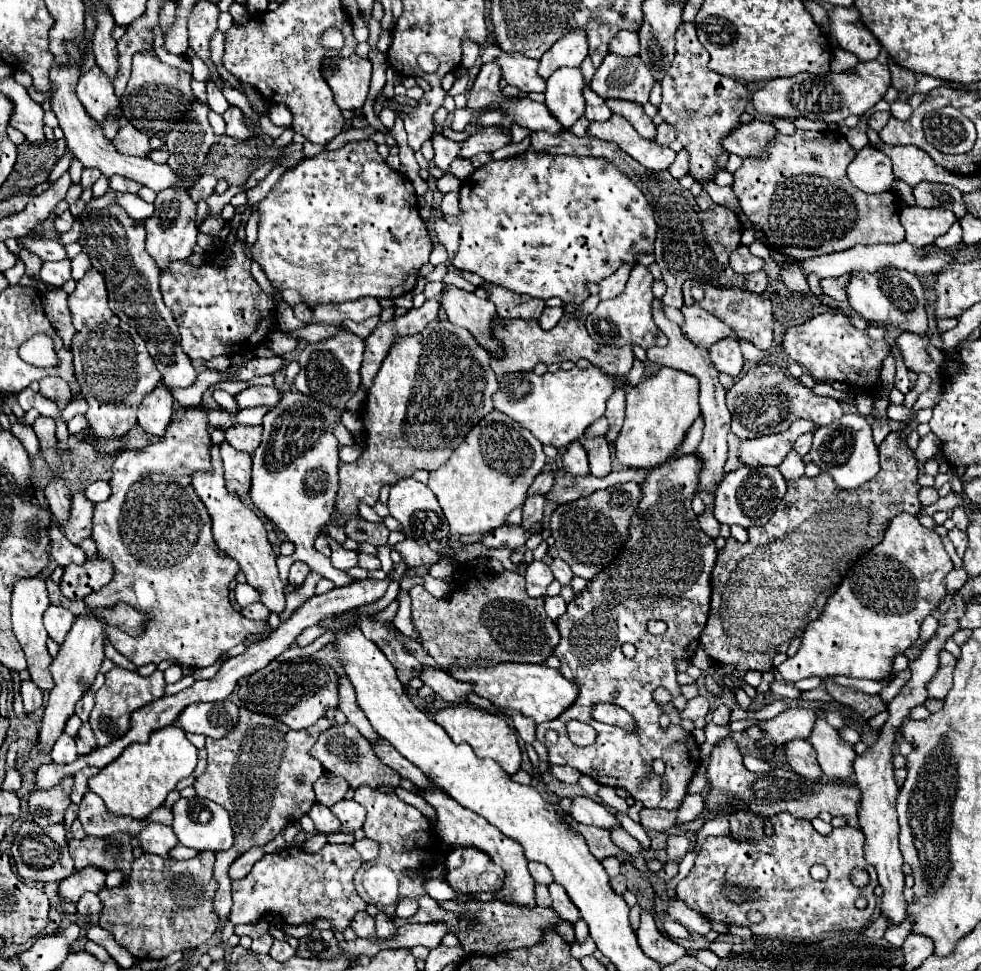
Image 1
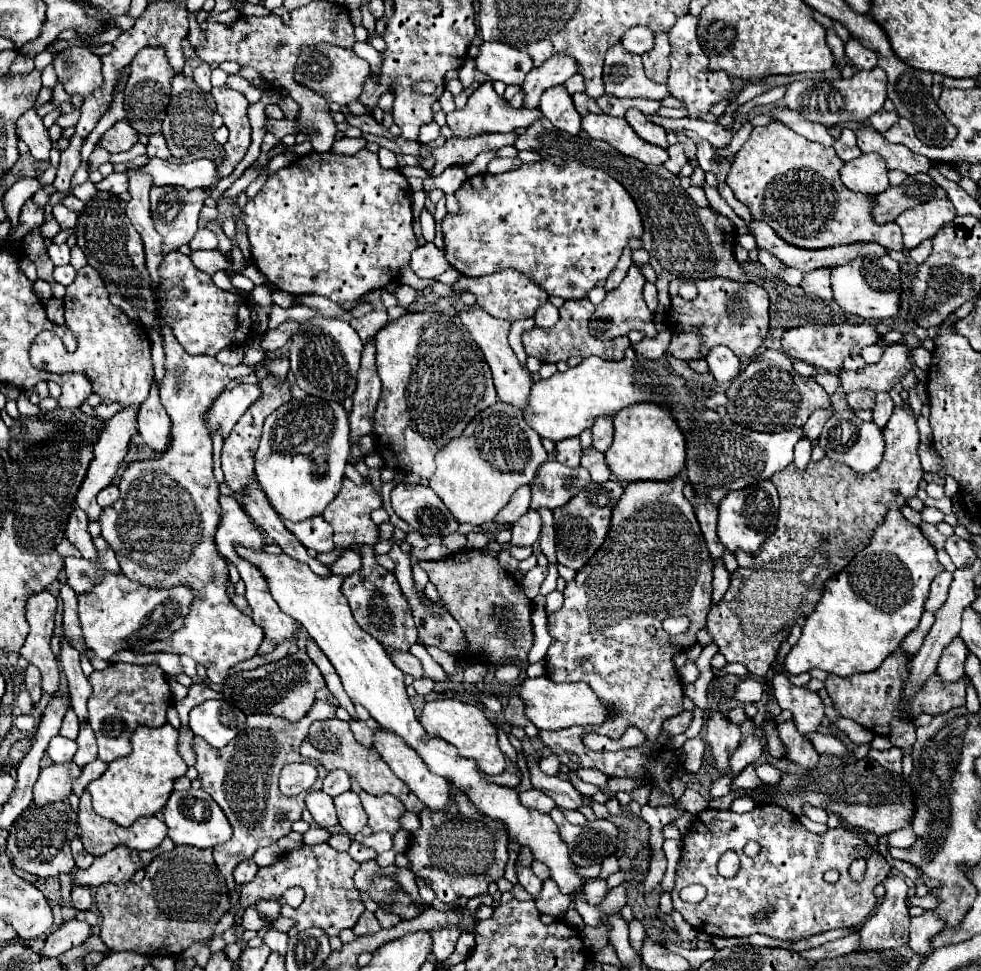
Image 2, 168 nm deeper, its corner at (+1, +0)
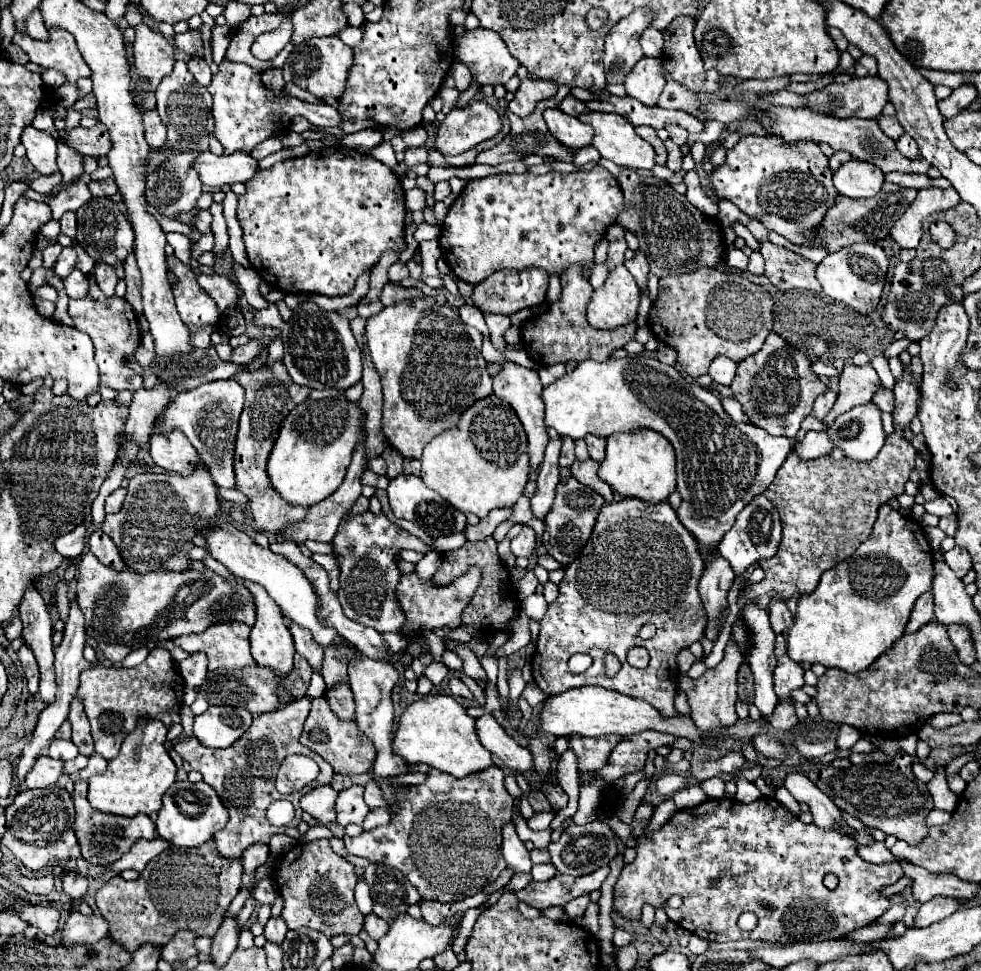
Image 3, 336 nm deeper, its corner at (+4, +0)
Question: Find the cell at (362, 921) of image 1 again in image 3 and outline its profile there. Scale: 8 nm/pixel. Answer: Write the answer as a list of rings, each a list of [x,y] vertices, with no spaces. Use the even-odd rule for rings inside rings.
[[[368,914],[366,918],[364,918],[364,930],[368,932],[368,936],[372,938],[372,940],[380,940],[386,932],[388,932],[388,924],[382,920],[382,918],[378,918],[378,916],[374,916],[374,914]]]

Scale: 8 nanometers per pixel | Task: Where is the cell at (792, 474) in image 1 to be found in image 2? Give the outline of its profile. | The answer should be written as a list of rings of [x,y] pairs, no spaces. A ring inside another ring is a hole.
[[[799,440],[797,444],[795,444],[795,466],[797,468],[805,468],[807,464],[809,464],[809,460],[811,460],[811,450],[813,450],[813,444],[811,444],[811,440]]]

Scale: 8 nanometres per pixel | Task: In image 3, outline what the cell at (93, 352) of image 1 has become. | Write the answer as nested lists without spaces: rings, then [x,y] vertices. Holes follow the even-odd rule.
[[[90,278],[90,292],[82,300],[70,300],[68,314],[74,320],[74,328],[86,332],[94,342],[96,362],[100,366],[100,384],[106,384],[116,392],[120,390],[136,392],[138,388],[142,388],[142,376],[138,376],[128,366],[128,360],[134,358],[142,334],[132,306],[124,298],[104,296],[104,292],[100,292],[100,288],[96,286],[94,278]]]

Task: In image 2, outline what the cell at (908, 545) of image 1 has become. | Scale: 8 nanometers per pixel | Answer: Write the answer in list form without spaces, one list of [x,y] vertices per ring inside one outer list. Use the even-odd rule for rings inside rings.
[[[889,510],[883,524],[873,532],[869,546],[857,552],[855,558],[825,584],[813,614],[809,614],[805,620],[801,638],[785,658],[785,672],[801,674],[819,668],[837,676],[851,676],[855,672],[877,670],[881,662],[899,648],[901,640],[917,628],[923,614],[925,596],[929,596],[929,586],[941,572],[943,566],[937,560],[937,552],[923,536],[919,526],[905,520],[899,510]]]

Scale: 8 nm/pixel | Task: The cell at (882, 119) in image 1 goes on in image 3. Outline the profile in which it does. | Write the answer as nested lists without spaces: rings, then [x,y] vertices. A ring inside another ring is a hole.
[[[880,116],[880,118],[876,118],[878,120],[878,126],[882,128],[882,132],[888,136],[888,138],[892,138],[892,140],[898,140],[900,136],[902,136],[902,128],[900,128],[900,122],[896,120],[896,116]]]

